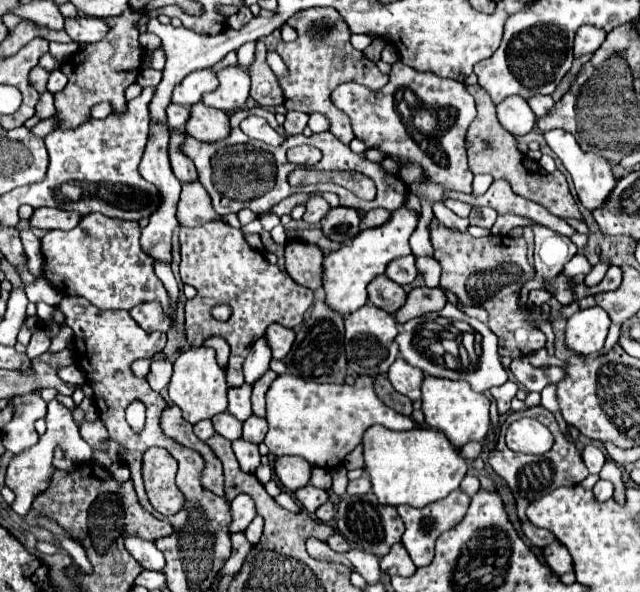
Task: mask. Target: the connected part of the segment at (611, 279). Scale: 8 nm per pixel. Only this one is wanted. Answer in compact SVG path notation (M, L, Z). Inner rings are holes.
M612 265L612 267L608 269L606 277L604 277L596 287L586 287L586 285L582 285L582 293L592 295L592 293L602 293L602 291L612 291L612 289L620 287L620 279L622 279L622 275L620 275L620 267Z

